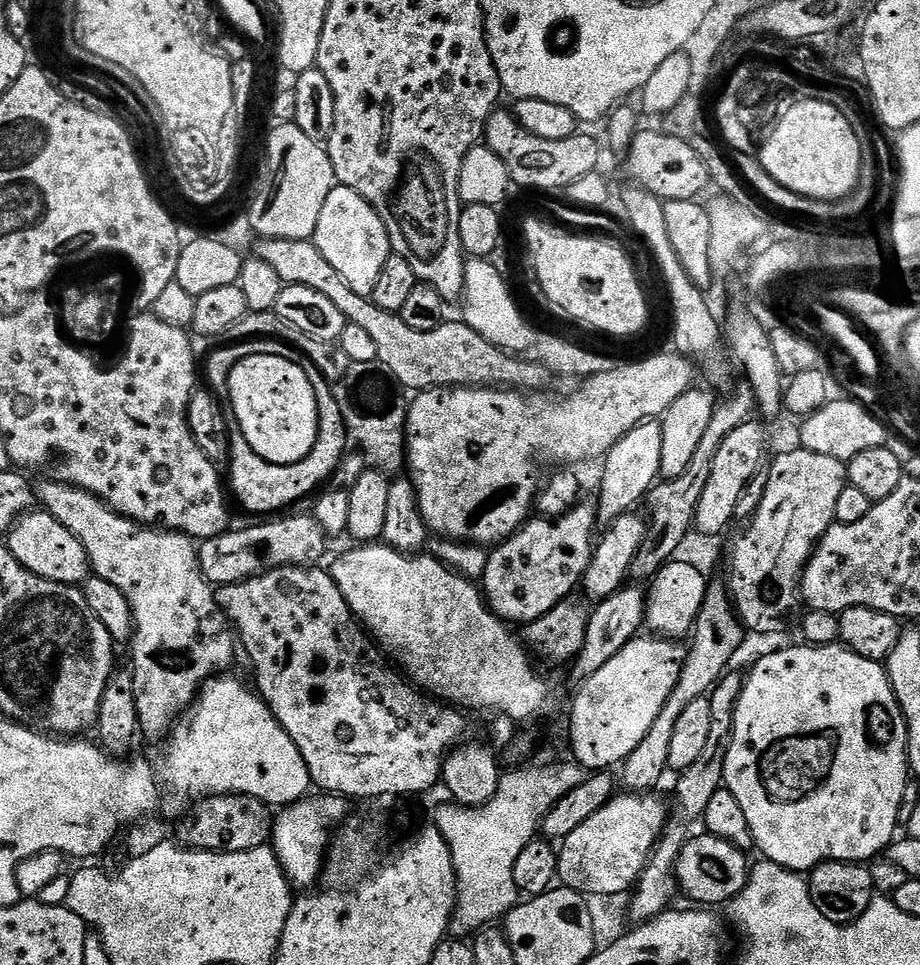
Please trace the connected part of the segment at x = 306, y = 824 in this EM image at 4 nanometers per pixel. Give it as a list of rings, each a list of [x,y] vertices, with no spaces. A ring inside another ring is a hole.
[[[320,794],[317,797],[317,800],[305,798],[296,804],[281,807],[272,825],[270,846],[276,851],[282,870],[288,875],[289,885],[297,884],[300,890],[311,889],[321,879],[326,853],[330,848],[328,827],[331,824],[343,825],[349,819],[349,801],[345,797],[331,794]]]

